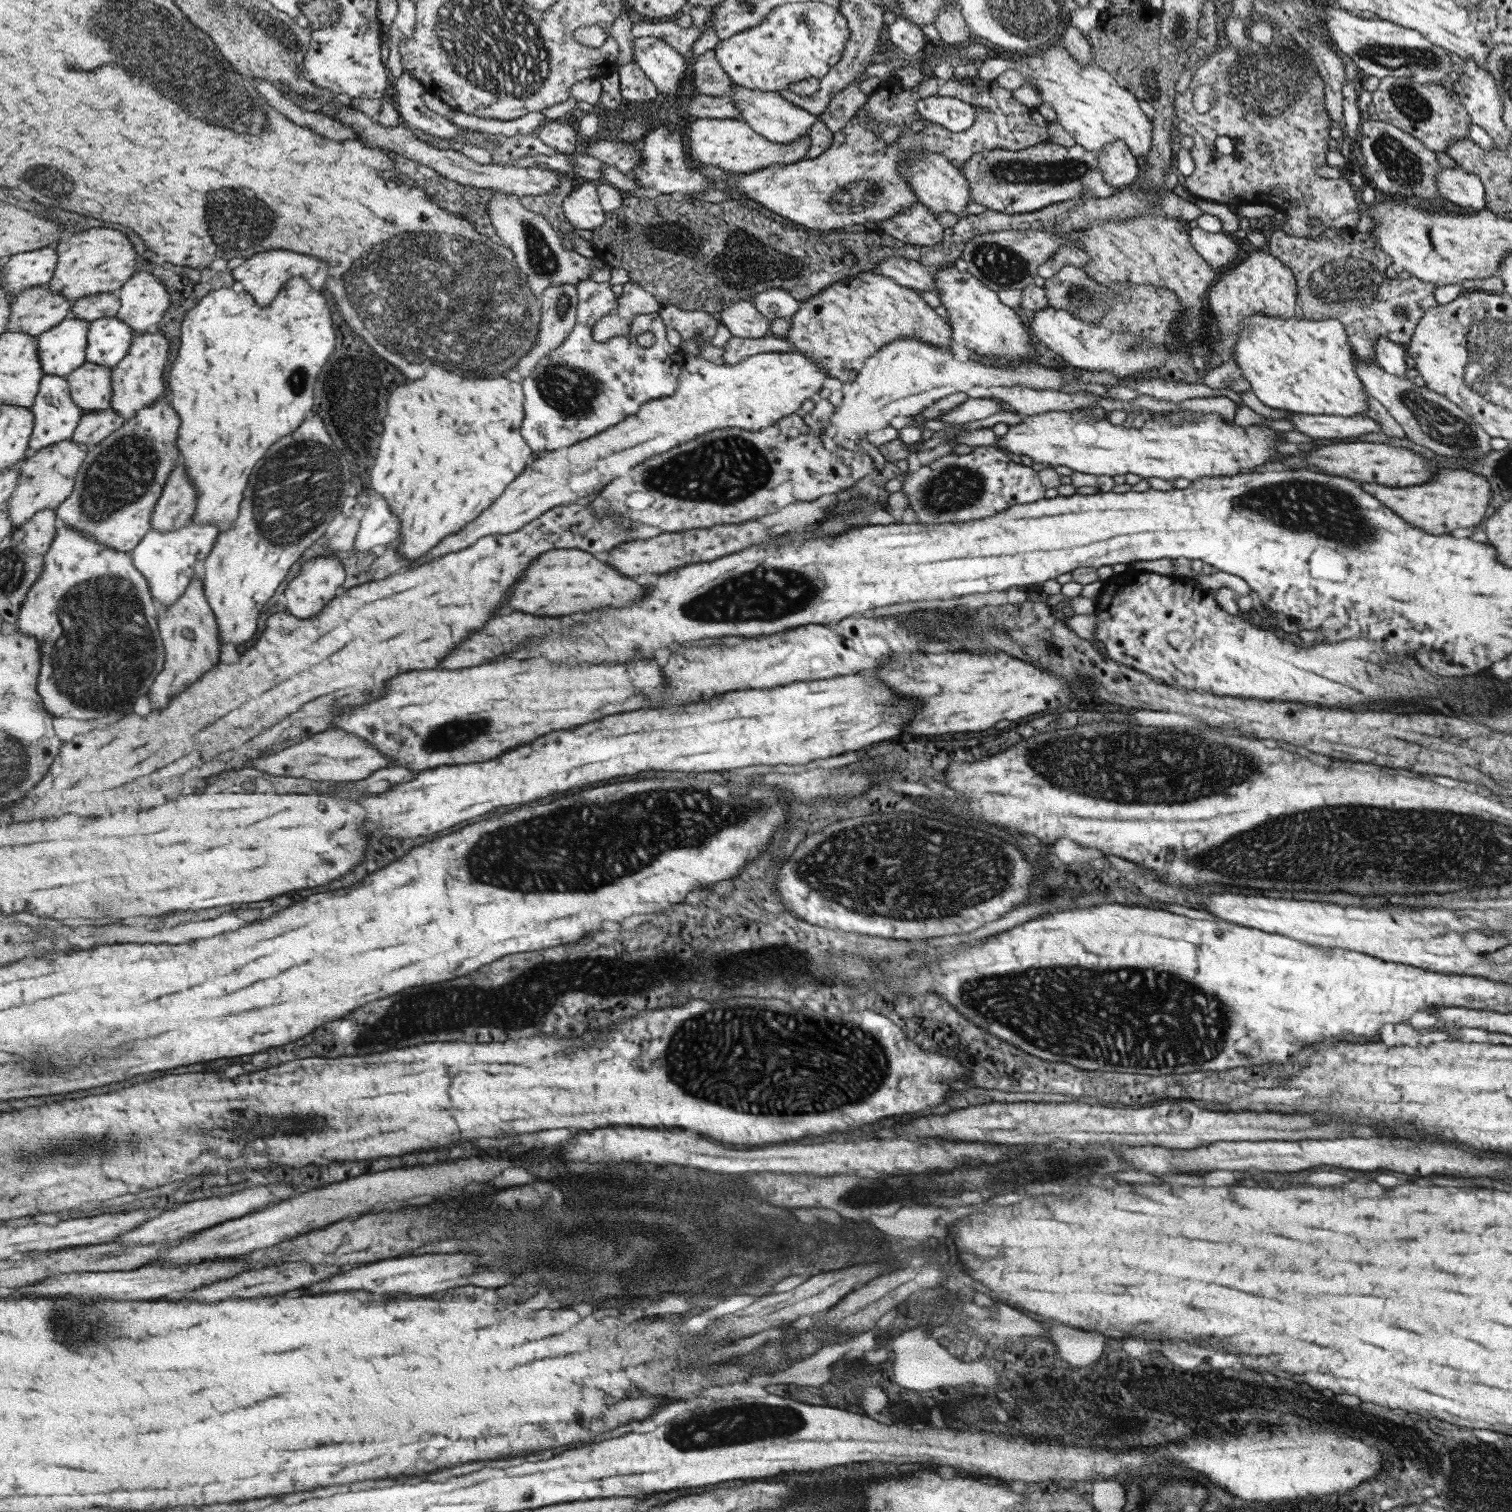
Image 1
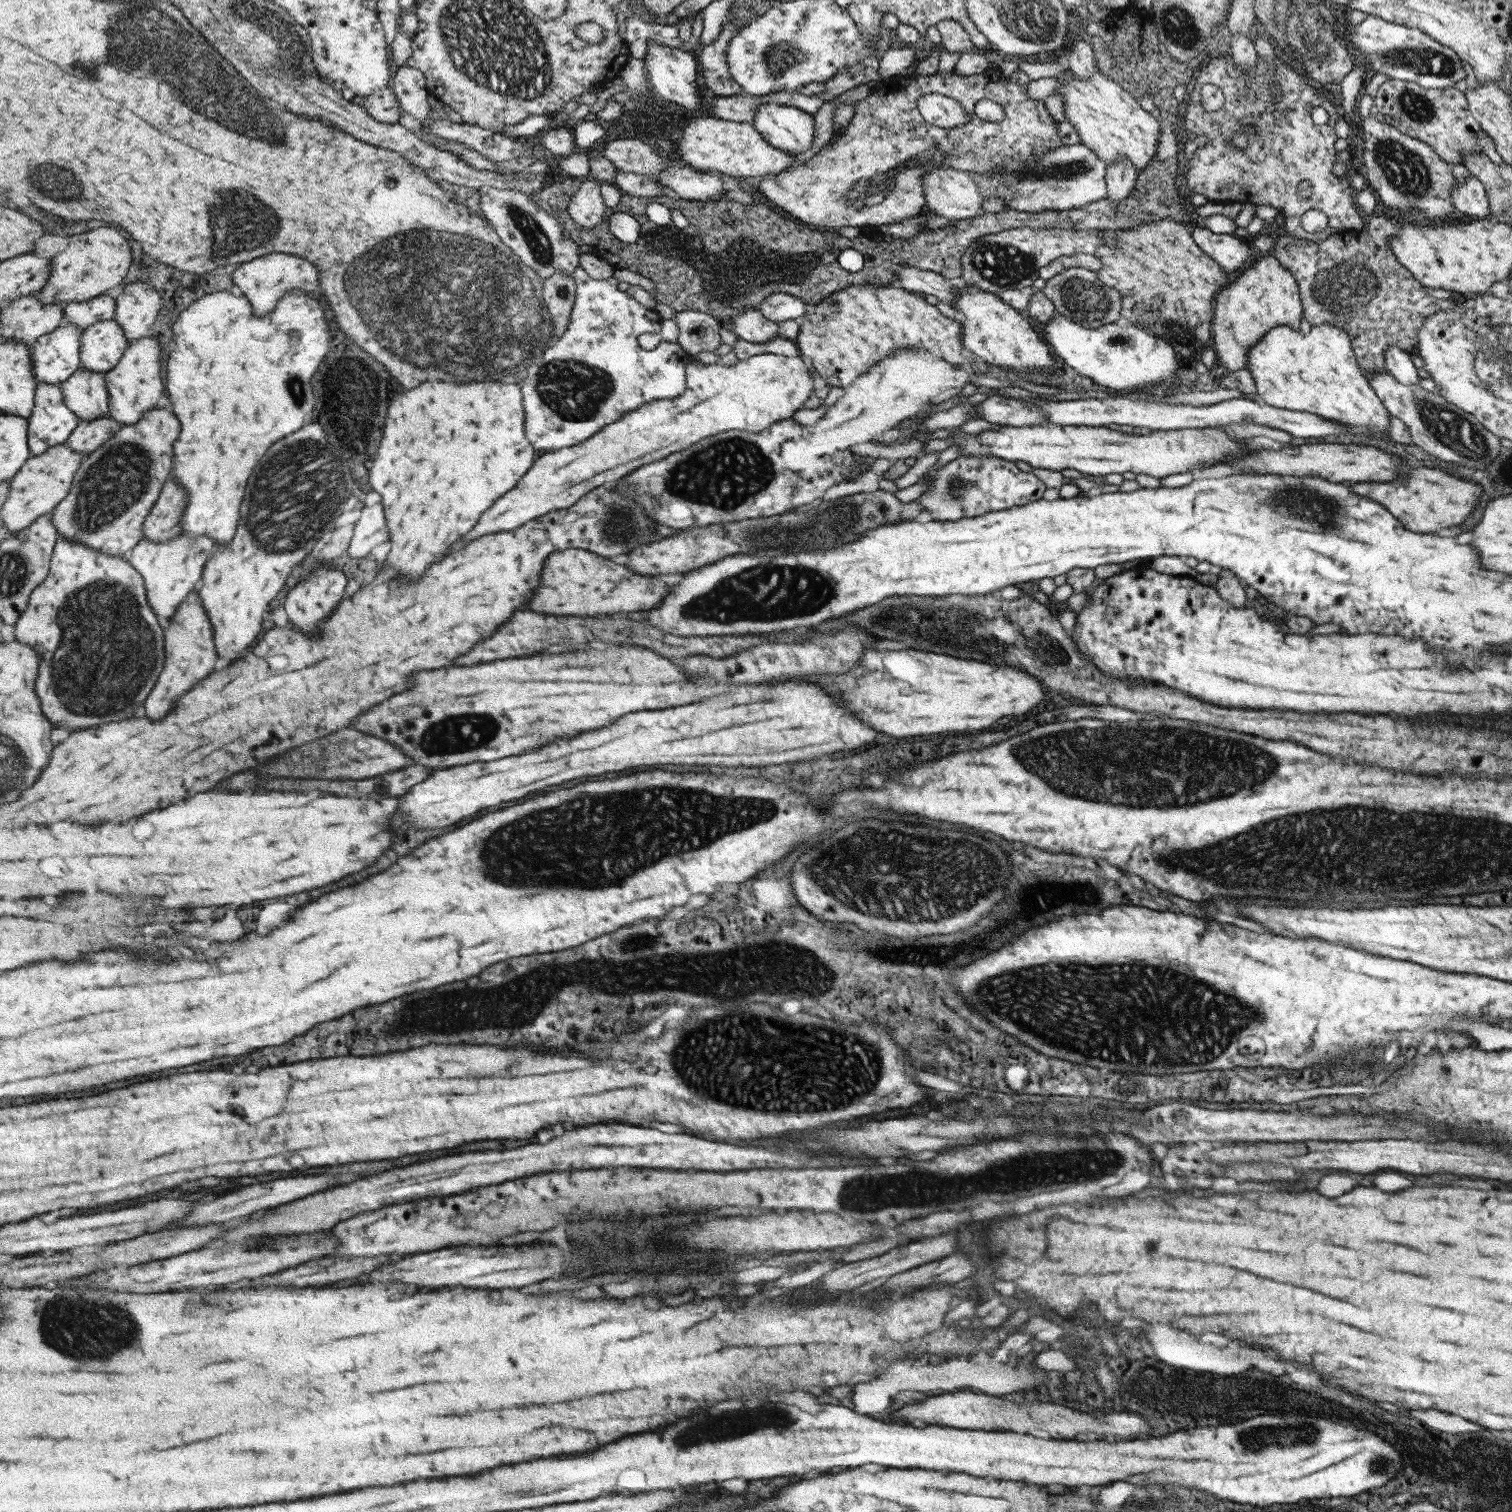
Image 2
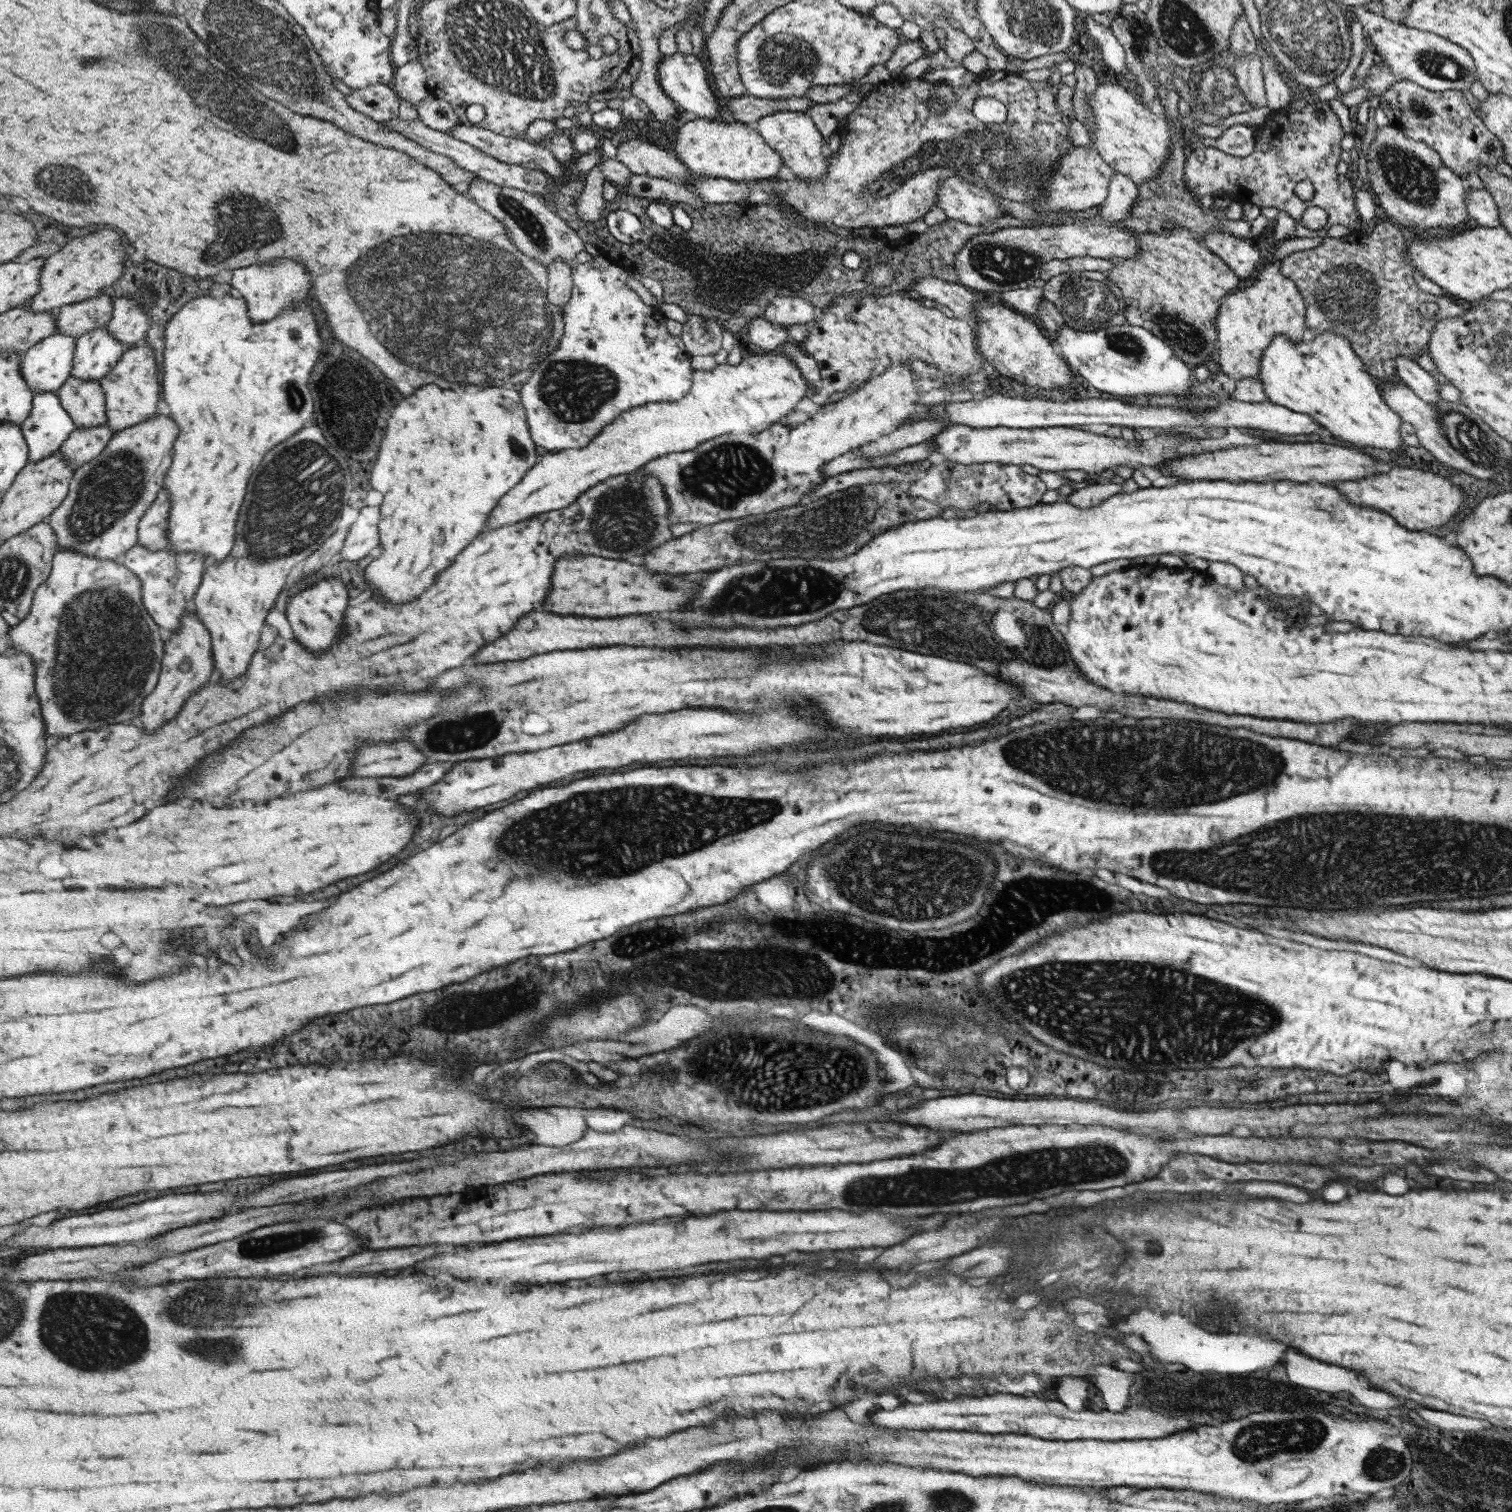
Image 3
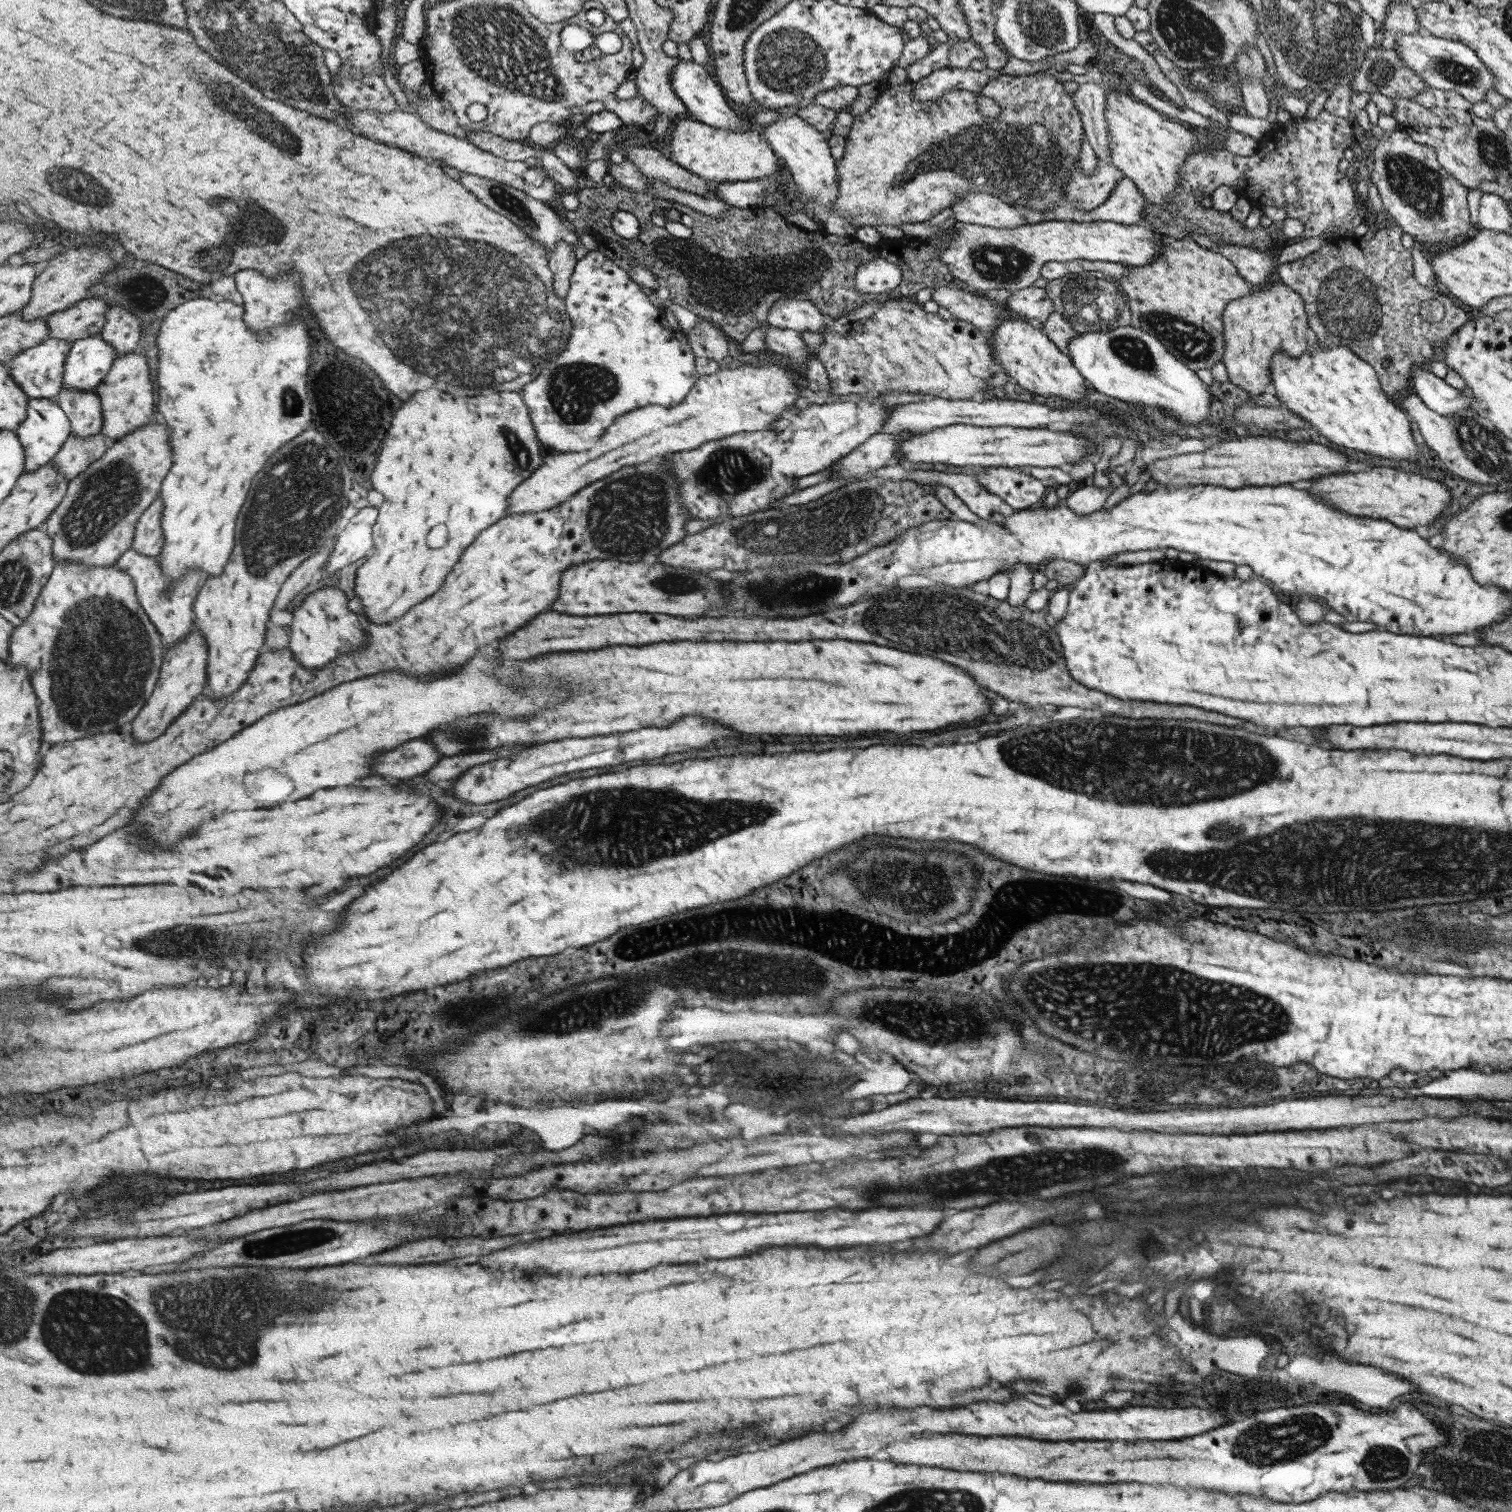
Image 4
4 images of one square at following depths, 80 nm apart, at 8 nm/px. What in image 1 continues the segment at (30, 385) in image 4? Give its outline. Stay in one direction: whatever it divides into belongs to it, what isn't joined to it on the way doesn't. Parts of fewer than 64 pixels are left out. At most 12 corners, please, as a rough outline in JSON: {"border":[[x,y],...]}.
{"border":[[88,320],[38,337],[41,368],[68,378],[88,362]]}

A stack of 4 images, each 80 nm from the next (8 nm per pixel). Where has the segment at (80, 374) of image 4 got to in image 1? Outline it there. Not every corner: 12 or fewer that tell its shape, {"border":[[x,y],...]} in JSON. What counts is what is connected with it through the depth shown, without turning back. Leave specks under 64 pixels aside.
{"border":[[119,317],[94,320],[88,362],[115,368],[129,355],[134,328]]}

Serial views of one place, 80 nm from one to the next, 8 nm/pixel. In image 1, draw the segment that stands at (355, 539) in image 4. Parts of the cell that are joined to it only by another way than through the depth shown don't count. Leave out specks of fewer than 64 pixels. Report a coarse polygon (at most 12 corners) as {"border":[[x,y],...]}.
{"border":[[385,498],[372,500],[357,551],[397,543],[401,519]]}

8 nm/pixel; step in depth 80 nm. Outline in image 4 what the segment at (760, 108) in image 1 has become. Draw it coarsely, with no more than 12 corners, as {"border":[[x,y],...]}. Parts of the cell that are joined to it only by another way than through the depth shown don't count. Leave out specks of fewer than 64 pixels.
{"border":[[800,116],[758,127],[809,210],[837,196],[826,134]]}

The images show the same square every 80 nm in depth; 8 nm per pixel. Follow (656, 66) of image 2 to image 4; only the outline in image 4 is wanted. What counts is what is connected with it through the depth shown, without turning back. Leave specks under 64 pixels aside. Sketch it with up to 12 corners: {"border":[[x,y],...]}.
{"border":[[678,60],[672,85],[688,112],[706,125],[751,127],[728,106],[711,72]]}

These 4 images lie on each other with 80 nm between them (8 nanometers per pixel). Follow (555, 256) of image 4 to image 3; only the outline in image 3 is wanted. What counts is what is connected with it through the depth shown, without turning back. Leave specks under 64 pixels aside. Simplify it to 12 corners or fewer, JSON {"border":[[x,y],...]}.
{"border":[[574,264],[549,266],[549,300],[563,313],[572,299]]}

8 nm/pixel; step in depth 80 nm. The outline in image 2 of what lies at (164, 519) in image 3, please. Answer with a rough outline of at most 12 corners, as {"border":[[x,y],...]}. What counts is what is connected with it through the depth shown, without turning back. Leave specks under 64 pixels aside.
{"border":[[169,480],[144,524],[158,543],[181,535],[189,493]]}

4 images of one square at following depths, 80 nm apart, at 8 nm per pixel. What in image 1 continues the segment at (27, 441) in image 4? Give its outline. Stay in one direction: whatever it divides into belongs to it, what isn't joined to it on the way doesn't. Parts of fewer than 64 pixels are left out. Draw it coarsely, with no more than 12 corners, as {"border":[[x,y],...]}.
{"border":[[45,376],[31,451],[69,440],[84,412],[69,381]]}

